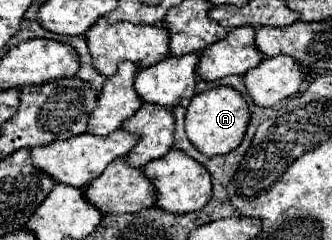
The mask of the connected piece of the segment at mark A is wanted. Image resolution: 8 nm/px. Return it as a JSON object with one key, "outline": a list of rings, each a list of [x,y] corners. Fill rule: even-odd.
{"outline":[[[218,86],[202,94],[196,94],[190,100],[190,106],[186,108],[184,126],[188,140],[196,146],[196,150],[200,150],[208,158],[214,158],[220,154],[228,154],[236,150],[236,146],[240,146],[248,122],[250,122],[250,112],[242,94],[238,94],[228,86]]]}

